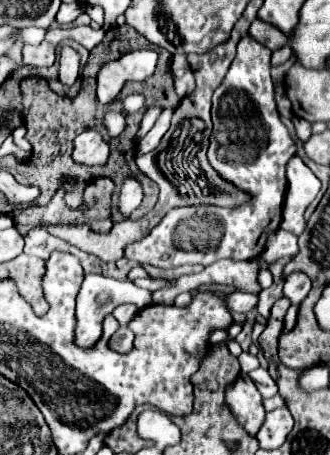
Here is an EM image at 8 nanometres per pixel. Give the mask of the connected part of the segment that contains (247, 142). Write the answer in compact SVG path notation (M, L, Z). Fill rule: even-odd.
M259 18L251 24L249 34L239 40L237 56L213 94L213 134L207 160L221 178L229 180L233 186L241 186L251 200L231 210L217 206L173 208L143 240L125 248L129 260L157 268L177 268L183 264L209 266L221 258L255 260L265 250L267 236L279 228L287 188L285 166L295 156L297 146L277 112L269 50L279 50L289 38L277 26Z

